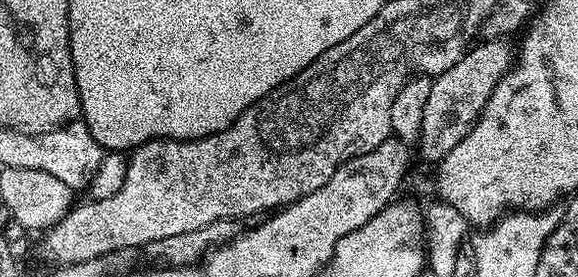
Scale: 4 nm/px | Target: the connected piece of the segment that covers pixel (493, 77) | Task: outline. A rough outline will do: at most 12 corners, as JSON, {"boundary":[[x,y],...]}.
{"boundary":[[503,39],[432,80],[417,146],[432,163],[475,126],[511,70]]}

